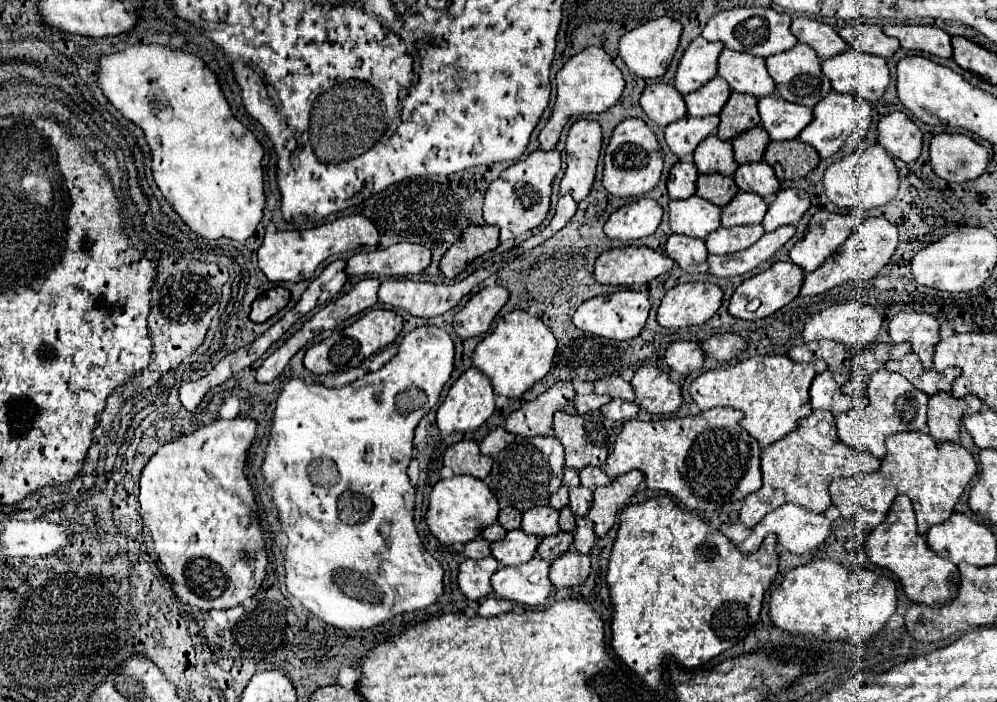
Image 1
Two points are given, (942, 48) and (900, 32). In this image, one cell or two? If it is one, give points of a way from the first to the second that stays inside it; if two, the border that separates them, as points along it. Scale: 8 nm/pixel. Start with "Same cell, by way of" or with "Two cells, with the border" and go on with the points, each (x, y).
Same cell, by way of (940, 51), (911, 30)

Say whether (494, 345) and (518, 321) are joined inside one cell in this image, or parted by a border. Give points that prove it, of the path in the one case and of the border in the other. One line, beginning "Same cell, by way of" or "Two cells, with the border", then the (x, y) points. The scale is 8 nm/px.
Same cell, by way of (506, 345)

